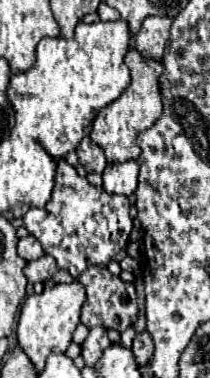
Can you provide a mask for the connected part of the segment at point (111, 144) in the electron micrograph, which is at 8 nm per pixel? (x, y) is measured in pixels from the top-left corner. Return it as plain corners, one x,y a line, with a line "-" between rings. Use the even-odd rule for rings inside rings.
130,49
126,53
124,63
130,69
132,83
116,101
106,105
96,115
94,125
92,125
92,133
90,133
90,139
104,149
104,155
110,163
138,159
138,155
140,155
140,147
136,143
138,133
144,131
144,129
150,129
158,121
158,117
162,115
162,95
160,95
158,77
162,75
164,65
156,59
140,55
136,49

